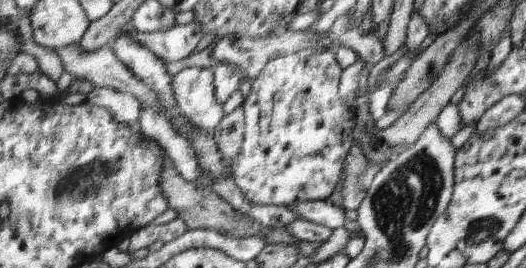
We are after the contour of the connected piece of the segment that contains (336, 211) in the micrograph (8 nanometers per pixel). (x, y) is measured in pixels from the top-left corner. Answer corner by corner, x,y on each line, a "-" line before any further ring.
326,200
293,202
293,204
287,204
286,207
297,212
300,218
328,226
333,231
344,224
344,214
346,210
342,207
333,205
332,202
327,202

